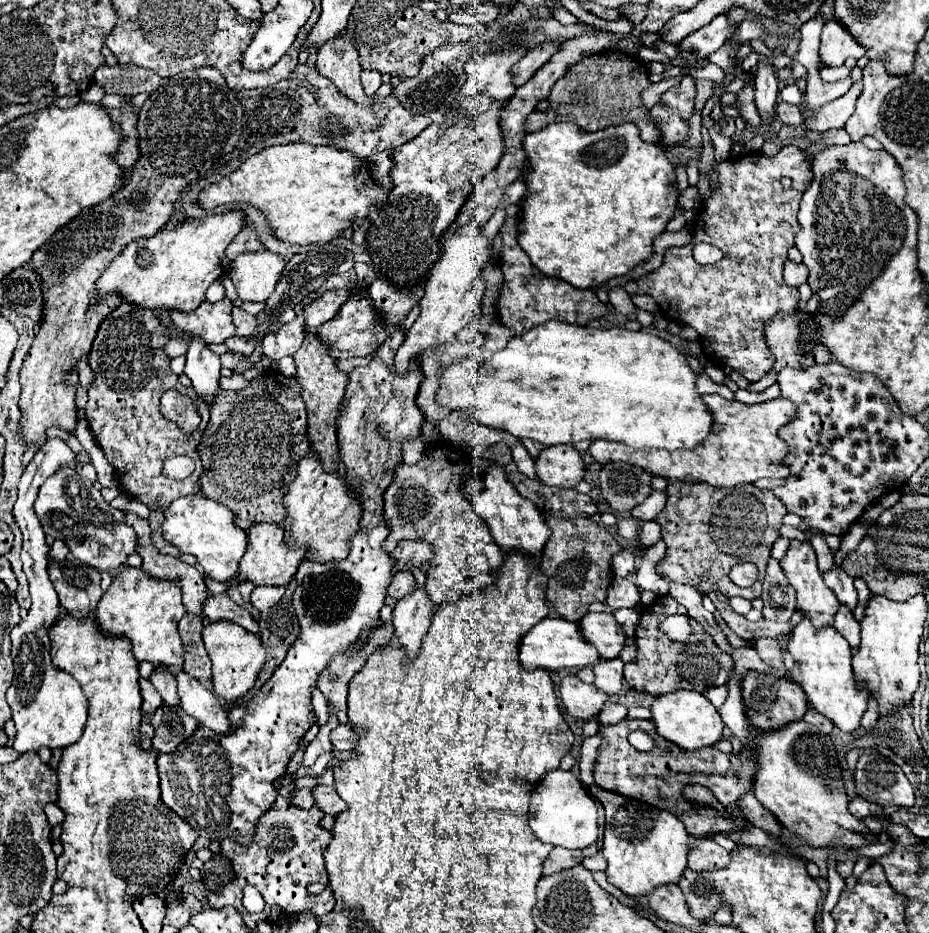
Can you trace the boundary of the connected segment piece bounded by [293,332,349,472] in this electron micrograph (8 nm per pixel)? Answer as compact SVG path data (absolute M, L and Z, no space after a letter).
M307 332L301 348L295 352L295 364L297 364L297 380L303 386L303 400L307 404L307 414L309 414L309 440L311 446L315 448L317 456L321 458L323 466L329 472L339 470L339 448L337 448L337 418L341 414L341 402L345 398L349 374L341 372L337 368L337 360L329 356L327 344L315 334Z

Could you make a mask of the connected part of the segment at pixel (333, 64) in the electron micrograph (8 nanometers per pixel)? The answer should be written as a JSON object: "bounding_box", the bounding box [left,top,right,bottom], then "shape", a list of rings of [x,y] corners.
{"bounding_box":[317,32,371,104],"shape":[[[339,32],[335,38],[327,40],[323,48],[319,46],[317,54],[317,68],[323,76],[327,76],[339,92],[355,100],[357,104],[371,104],[371,96],[363,92],[359,74],[361,74],[361,64],[359,64],[359,52],[355,48],[353,38],[347,32]]]}

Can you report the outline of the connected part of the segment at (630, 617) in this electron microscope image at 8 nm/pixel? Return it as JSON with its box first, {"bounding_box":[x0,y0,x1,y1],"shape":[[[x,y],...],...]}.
{"bounding_box":[613,608,641,636],"shape":[[[637,608],[617,610],[617,612],[613,612],[613,614],[615,614],[617,622],[623,626],[623,630],[625,630],[625,634],[627,634],[627,636],[635,634],[635,630],[637,630],[637,622],[639,622],[639,618],[641,618],[641,612],[639,612]]]}

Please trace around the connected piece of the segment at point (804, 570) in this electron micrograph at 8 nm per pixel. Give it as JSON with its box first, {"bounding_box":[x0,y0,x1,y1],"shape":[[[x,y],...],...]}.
{"bounding_box":[779,540,839,628],"shape":[[[791,540],[783,560],[779,562],[783,566],[783,572],[787,576],[787,580],[791,582],[791,586],[795,586],[797,590],[797,608],[811,618],[815,628],[821,628],[825,624],[833,624],[833,616],[839,608],[839,600],[835,598],[835,592],[831,592],[831,588],[827,588],[827,584],[821,578],[821,572],[817,568],[817,556],[815,550],[809,542],[801,542],[801,540]]]}

